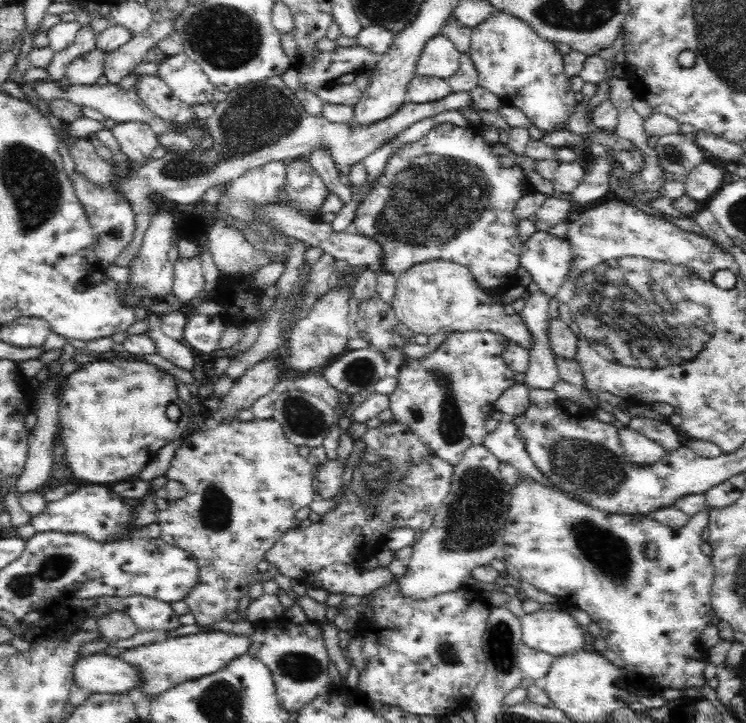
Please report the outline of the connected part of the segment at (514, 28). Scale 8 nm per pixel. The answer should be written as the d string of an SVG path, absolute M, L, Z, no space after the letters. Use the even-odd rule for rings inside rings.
M498 9L490 11L480 24L471 28L468 55L476 67L478 84L499 96L503 106L520 108L540 130L548 132L552 126L566 120L575 112L575 92L571 90L568 75L563 71L561 55L552 41L540 38L523 20Z

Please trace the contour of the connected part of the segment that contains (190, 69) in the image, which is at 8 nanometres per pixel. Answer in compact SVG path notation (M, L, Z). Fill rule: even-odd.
M184 53L167 56L158 65L157 75L184 104L200 106L213 98L216 88L209 81L208 75Z

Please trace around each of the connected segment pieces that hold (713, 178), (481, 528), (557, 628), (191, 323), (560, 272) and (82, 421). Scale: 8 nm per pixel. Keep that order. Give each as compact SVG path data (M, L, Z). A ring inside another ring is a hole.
M703 161L683 179L685 194L690 199L705 204L719 192L729 177L724 169Z
M483 444L468 447L460 463L455 466L452 476L452 488L444 502L436 510L434 522L423 532L421 539L412 544L412 553L404 573L394 578L399 596L414 602L424 602L434 596L448 592L457 592L466 586L466 580L477 566L490 564L492 560L504 556L505 524L512 487L500 475L500 460Z
M537 610L520 617L521 642L549 655L560 656L583 646L582 630L566 610Z
M197 312L187 317L182 342L188 345L194 354L210 354L218 349L223 330L227 324L220 316L204 316Z
M536 231L525 241L519 262L551 298L570 275L571 249L565 238Z
M124 358L112 360L92 359L66 377L66 384L62 387L60 397L57 438L61 440L62 446L64 447L65 459L68 461L68 471L70 471L70 475L73 476L76 482L107 486L109 483L118 483L121 480L128 478L128 476L138 474L147 466L150 460L156 456L156 452L158 452L162 446L166 446L168 442L172 442L181 436L188 421L189 412L187 411L187 406L176 394L176 379L169 373L158 369L155 365L148 363L147 361L129 361ZM170 404L174 404L174 406L178 406L180 409L181 415L177 420L171 420L166 415L166 408L168 408Z

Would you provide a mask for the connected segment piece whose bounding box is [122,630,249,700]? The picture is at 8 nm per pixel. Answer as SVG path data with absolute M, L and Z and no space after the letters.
M209 631L177 637L164 637L148 645L126 649L122 653L122 661L138 671L140 683L126 692L125 695L133 696L140 693L152 700L161 696L170 688L190 680L200 679L202 676L214 674L224 668L237 656L247 652L248 637L228 635L222 631Z

